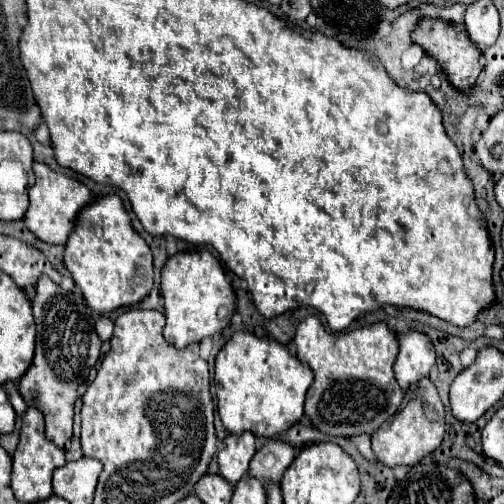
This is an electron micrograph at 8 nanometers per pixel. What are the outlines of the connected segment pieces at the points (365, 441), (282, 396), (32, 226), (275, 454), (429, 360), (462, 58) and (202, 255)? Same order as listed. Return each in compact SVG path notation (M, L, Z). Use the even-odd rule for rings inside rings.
M352 436L352 438L348 438L350 440L350 444L354 444L358 450L360 450L360 454L366 458L366 460L374 460L374 452L372 452L372 448L370 448L370 436Z
M236 332L216 356L214 382L218 414L228 432L240 434L250 430L254 436L274 438L302 418L312 372L278 340Z
M34 162L32 170L34 170L34 186L30 188L30 208L24 216L24 224L42 242L66 244L78 210L90 202L90 192L80 180L58 174L50 170L46 164Z
M268 440L252 458L248 474L258 480L280 482L284 470L294 460L294 446L284 440Z
M408 330L404 334L398 334L398 358L394 364L394 374L402 390L406 390L416 380L422 380L428 376L430 368L434 366L436 352L432 340L418 330Z
M422 18L416 26L416 30L412 32L412 40L422 46L426 50L426 54L430 54L432 58L438 60L440 68L446 72L448 80L458 88L458 90L468 90L470 86L476 84L482 68L480 68L480 50L476 48L476 44L472 44L472 40L468 38L468 34L458 32L452 24L438 20L438 18Z
M206 250L176 252L174 256L170 256L162 268L160 294L164 298L166 314L164 338L176 348L186 348L188 344L220 334L222 328L230 322L230 314L234 312L234 290L231 282L226 280L220 262ZM220 308L228 310L228 316L224 320L218 318Z

